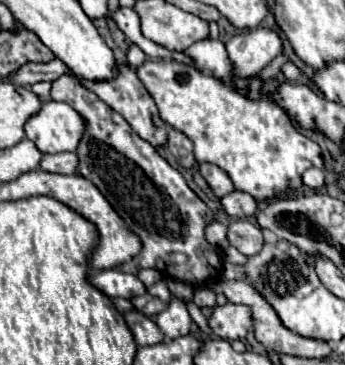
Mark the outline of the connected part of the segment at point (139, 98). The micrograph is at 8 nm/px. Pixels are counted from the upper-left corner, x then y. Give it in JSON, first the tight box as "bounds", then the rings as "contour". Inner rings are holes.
{"bounds":[76,65,166,147],"contour":[[[118,65],[116,67],[116,75],[112,81],[90,81],[90,79],[82,79],[82,77],[76,77],[86,89],[94,89],[94,93],[108,105],[112,107],[116,113],[120,113],[128,125],[148,143],[152,143],[154,147],[156,145],[166,145],[166,123],[158,117],[158,109],[154,105],[154,99],[146,93],[144,85],[138,81],[136,77],[136,71],[130,67],[130,65]]]}

